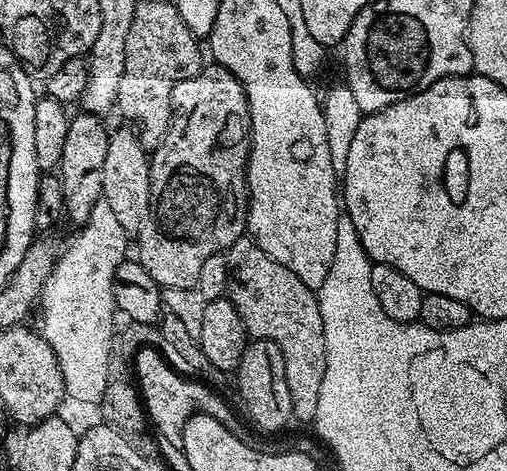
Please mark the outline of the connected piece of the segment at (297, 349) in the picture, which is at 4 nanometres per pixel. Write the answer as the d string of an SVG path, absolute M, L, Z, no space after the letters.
M251 237L239 238L233 246L229 246L227 258L226 297L234 304L238 316L242 316L244 329L252 338L265 338L282 348L293 419L297 423L315 423L318 395L322 393L322 376L326 376L326 336L317 291L302 284L290 268L282 268L278 260L266 256Z

